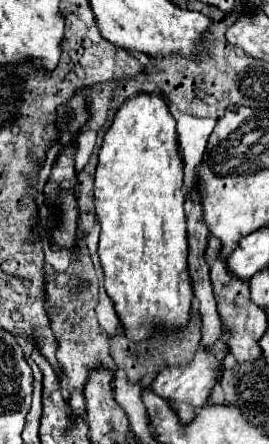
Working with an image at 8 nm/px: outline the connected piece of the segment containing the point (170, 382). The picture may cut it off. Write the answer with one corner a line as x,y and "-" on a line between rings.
218,341
218,343
214,345
214,349
210,349
210,351
198,349
198,353
194,355
194,359
192,359
186,367
166,367
166,369
160,371
160,375
152,381
150,389
172,405
172,409
178,413
182,425
190,423
190,421
196,417
196,409
202,407
202,405
208,401
208,397
210,397
210,393
212,393
212,387
214,387
214,383
216,383
220,371
224,369
222,363
224,363
226,351
228,351
228,345
226,345
224,341

